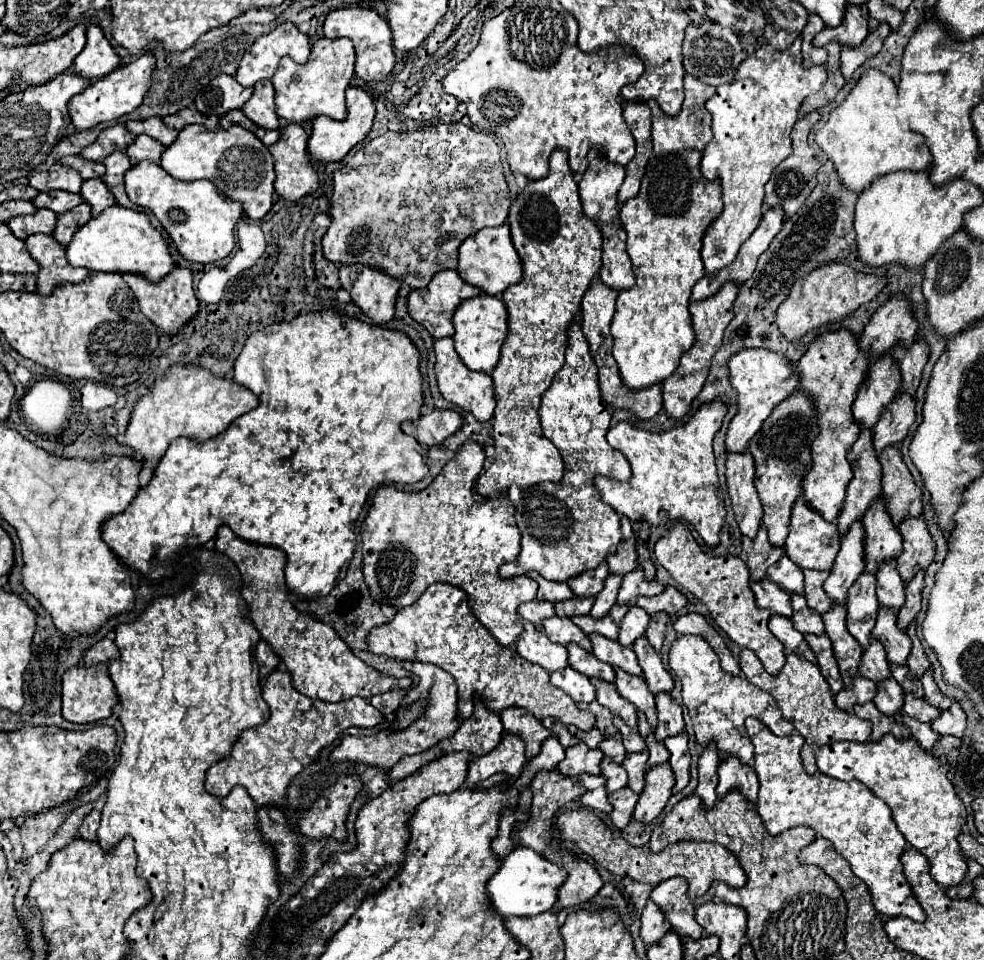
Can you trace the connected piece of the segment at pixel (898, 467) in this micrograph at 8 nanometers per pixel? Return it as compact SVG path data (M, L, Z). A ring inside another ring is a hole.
M889 445L879 455L883 471L883 497L893 521L899 525L905 517L917 517L923 513L921 507L921 489L915 485L913 475L903 463L901 451L897 445Z

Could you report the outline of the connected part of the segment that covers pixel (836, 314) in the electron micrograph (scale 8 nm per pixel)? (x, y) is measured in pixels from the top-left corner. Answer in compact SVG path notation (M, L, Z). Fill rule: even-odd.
M823 263L795 281L789 297L777 309L777 327L787 339L795 341L823 323L841 321L843 317L851 315L859 305L873 301L885 289L885 285L887 277L861 273L845 263Z

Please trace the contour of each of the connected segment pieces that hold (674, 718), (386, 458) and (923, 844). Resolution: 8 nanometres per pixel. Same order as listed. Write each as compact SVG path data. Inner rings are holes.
M657 693L657 713L659 713L659 723L655 727L655 737L659 741L677 735L679 731L685 729L683 725L683 709L671 699L669 693Z
M323 311L323 313L305 313L295 317L291 323L273 323L267 325L263 331L257 331L251 335L241 351L241 355L235 361L235 375L233 379L239 385L245 385L259 397L259 407L245 413L243 417L237 417L223 433L211 437L209 441L193 441L187 437L175 439L175 443L169 445L167 453L161 457L151 481L147 487L143 487L137 497L131 501L131 505L119 515L109 517L103 523L101 537L111 547L113 555L129 569L137 571L141 577L147 577L151 583L159 583L162 579L171 577L176 571L176 562L171 562L184 557L189 549L203 547L209 539L217 535L217 529L221 525L231 527L235 535L241 535L243 541L255 543L255 545L269 545L285 551L287 565L285 565L285 583L287 589L301 597L323 597L329 595L329 591L341 581L339 575L345 569L345 565L353 557L353 523L357 521L367 495L371 489L379 485L389 483L415 483L421 481L427 473L427 451L409 435L401 431L403 421L413 421L421 417L421 405L423 405L423 391L421 391L421 373L419 373L419 351L411 343L411 339L401 331L391 331L379 325L371 325L359 319L343 317L337 311Z
M891 733L883 735L879 741L827 743L815 753L815 759L821 773L843 781L857 779L885 801L893 813L897 829L909 845L927 857L931 867L929 873L939 885L953 887L963 881L967 861L957 845L957 835L965 825L967 813L953 789L953 783L947 779L949 765L945 759L921 749L913 737L897 739Z

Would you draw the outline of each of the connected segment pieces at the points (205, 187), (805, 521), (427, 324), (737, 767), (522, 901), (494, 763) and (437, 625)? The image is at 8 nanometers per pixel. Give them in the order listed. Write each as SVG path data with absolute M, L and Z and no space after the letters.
M141 161L127 171L125 189L127 197L135 205L149 209L159 219L159 223L169 233L169 237L173 239L173 243L185 259L205 265L225 259L233 251L233 229L237 221L243 217L243 207L241 203L221 193L215 183L177 181L171 175L167 175L167 171L161 165Z
M799 497L793 505L791 513L791 527L785 539L785 555L797 563L801 569L819 569L829 571L833 567L835 555L839 553L839 531L837 525L825 521L817 511L813 511L803 497Z
M445 269L445 271L439 271L439 275L435 275L431 279L431 283L423 289L413 289L407 297L407 313L417 321L421 323L435 339L437 337L453 337L453 311L457 309L457 305L469 297L475 297L479 295L481 289L475 287L475 285L469 285L465 283L457 271L451 271L451 269Z
M727 757L719 763L717 795L723 797L731 789L739 789L749 801L757 799L757 775L749 765L741 763L739 757Z
M515 847L503 859L501 869L489 879L487 891L489 891L489 899L495 907L495 911L503 919L507 919L511 915L531 917L531 915L539 915L539 913L553 909L553 905L557 901L557 891L565 883L565 879L567 879L565 867L559 867L559 865L547 861L545 857L541 857L539 853L535 853L529 847Z
M505 733L501 743L491 753L483 757L475 757L475 761L471 761L465 785L475 789L479 781L495 773L507 773L509 777L519 777L525 761L527 759L525 759L523 739L515 733Z
M449 583L429 585L411 607L397 611L391 621L375 627L367 635L367 649L399 661L425 661L443 667L459 685L459 715L463 719L471 717L473 693L477 693L495 713L507 707L523 707L537 719L555 717L583 731L595 727L595 715L581 711L565 691L553 687L543 667L521 659L515 649L499 645L491 631L473 615L467 593Z

